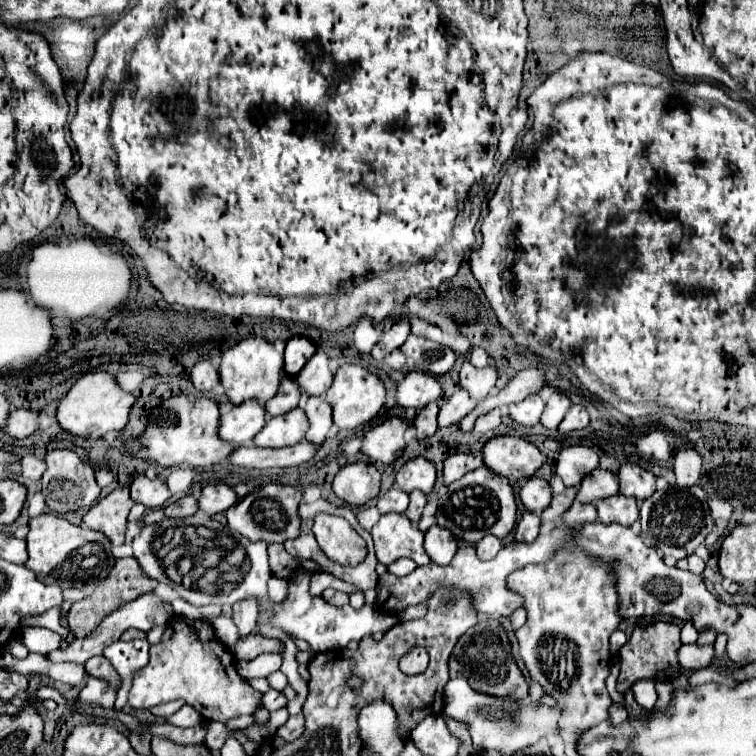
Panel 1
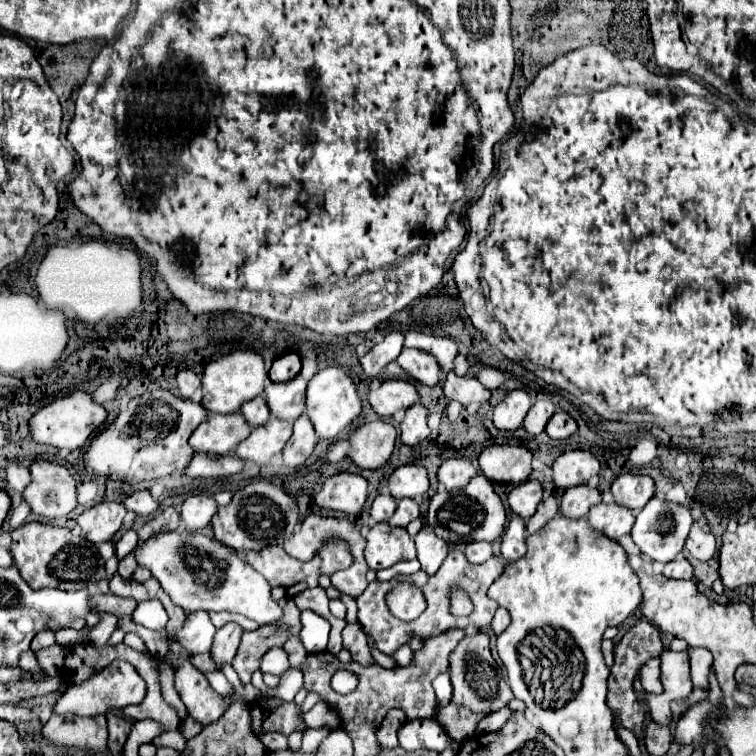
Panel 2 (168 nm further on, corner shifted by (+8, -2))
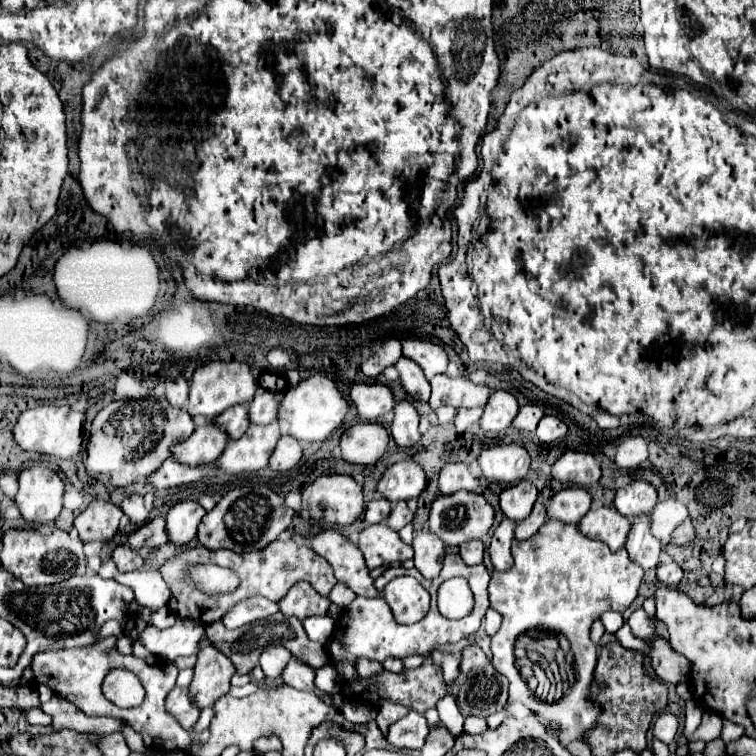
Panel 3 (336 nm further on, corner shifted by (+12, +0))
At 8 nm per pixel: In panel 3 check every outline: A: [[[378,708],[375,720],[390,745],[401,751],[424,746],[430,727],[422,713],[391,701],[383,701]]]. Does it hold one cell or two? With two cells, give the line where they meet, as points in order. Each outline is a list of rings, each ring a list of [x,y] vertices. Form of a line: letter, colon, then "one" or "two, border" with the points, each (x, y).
A: two, border (409, 709), (387, 730), (385, 736)

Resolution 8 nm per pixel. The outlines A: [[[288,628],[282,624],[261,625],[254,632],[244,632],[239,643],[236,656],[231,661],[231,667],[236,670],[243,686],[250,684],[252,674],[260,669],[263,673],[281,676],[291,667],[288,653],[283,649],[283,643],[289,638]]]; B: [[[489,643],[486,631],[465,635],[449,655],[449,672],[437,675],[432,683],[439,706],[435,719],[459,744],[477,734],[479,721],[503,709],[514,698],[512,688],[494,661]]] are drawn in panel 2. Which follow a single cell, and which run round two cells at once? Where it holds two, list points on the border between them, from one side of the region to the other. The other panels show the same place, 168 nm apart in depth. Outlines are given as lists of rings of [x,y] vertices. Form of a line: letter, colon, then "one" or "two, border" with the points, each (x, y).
A: two, border (281, 645), (271, 647), (261, 657), (258, 665), (259, 668)
B: two, border (449, 672), (452, 688), (451, 697), (443, 707), (439, 708)

